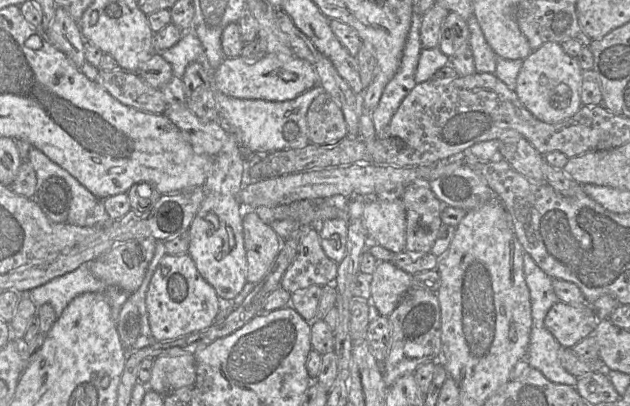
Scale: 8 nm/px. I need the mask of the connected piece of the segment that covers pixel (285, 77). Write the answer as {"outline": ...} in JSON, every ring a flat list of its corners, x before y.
{"outline":[[269,53,259,60,246,60,242,57,224,58,222,63,211,72,215,91,239,99,265,101,292,100,318,85,314,65,306,60,285,55]]}

